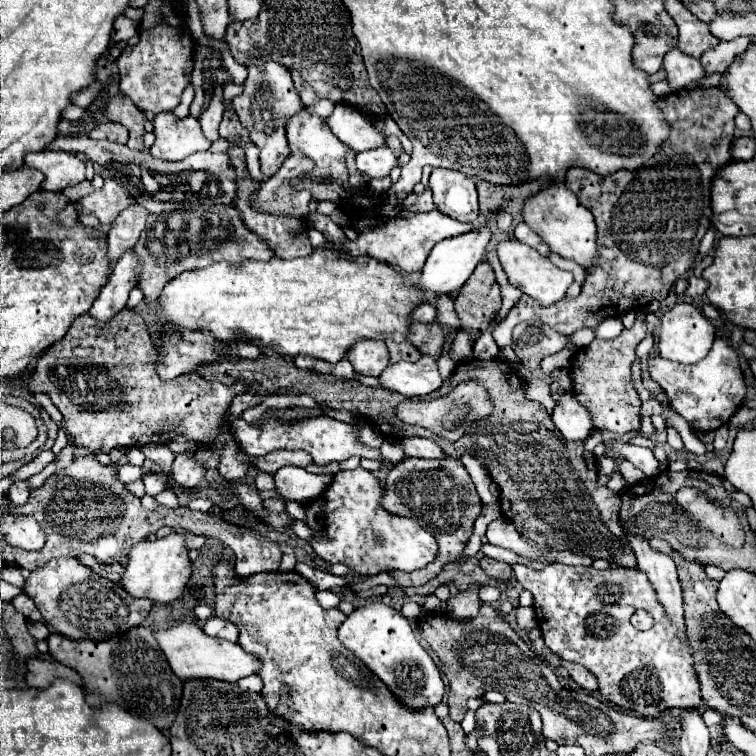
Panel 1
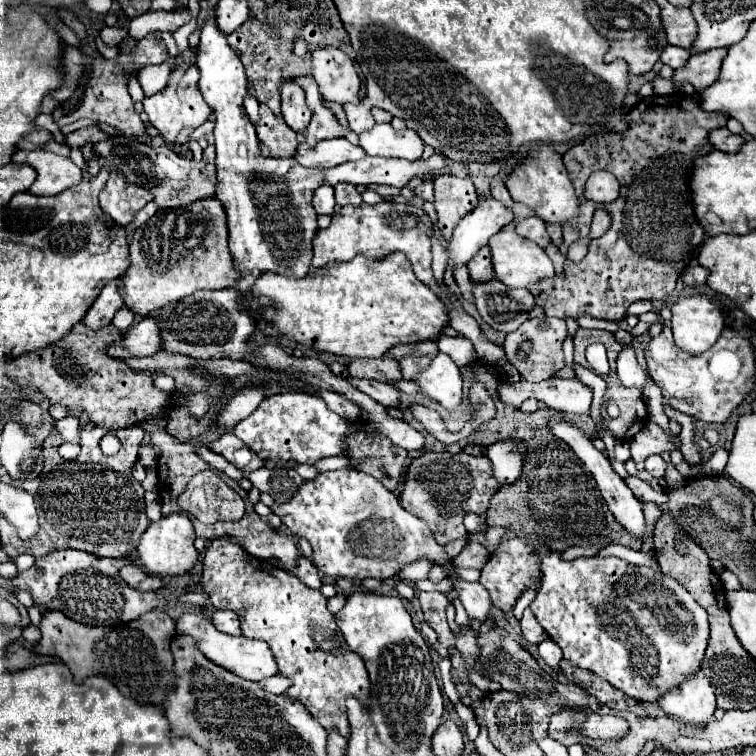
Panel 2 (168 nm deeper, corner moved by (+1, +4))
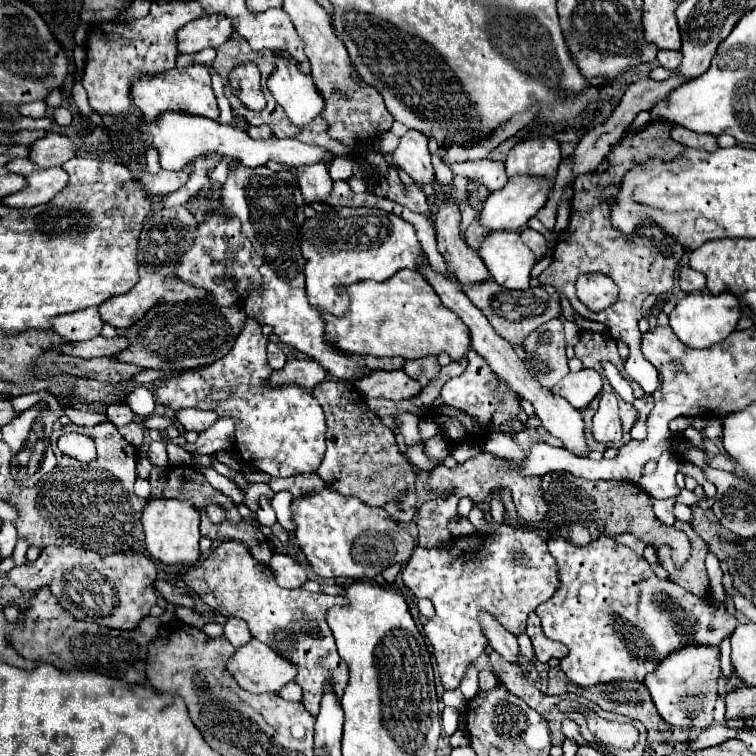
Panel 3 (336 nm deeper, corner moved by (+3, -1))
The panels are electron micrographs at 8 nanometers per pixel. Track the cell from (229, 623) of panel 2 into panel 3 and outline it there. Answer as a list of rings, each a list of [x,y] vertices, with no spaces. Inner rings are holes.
[[[229,619],[225,623],[225,633],[223,635],[229,639],[229,643],[233,647],[241,647],[251,639],[251,633],[249,633],[247,623],[243,619]]]

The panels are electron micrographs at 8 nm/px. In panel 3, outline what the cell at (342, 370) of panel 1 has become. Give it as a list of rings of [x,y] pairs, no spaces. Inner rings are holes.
[[[401,413],[401,415],[395,417],[395,423],[399,425],[399,431],[401,431],[407,447],[417,445],[417,443],[423,443],[423,439],[421,439],[421,435],[419,435],[419,429],[417,429],[419,417],[415,417],[415,415],[411,415],[411,413]]]

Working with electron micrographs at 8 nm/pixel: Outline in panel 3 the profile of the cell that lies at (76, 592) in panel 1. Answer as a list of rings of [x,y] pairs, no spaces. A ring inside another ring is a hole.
[[[49,545],[33,563],[23,563],[21,567],[11,569],[9,581],[13,581],[21,591],[49,587],[61,607],[73,613],[75,619],[97,621],[105,627],[131,631],[143,617],[149,615],[149,609],[157,601],[153,589],[155,575],[155,561],[143,553],[115,553],[101,557],[95,551],[75,545]]]

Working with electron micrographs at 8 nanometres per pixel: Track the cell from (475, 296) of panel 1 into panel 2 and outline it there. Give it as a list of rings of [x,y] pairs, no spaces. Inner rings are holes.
[[[487,246],[471,260],[471,264],[467,264],[467,268],[469,268],[471,284],[485,284],[485,282],[495,280],[495,272],[493,272],[493,264],[491,264],[491,252]]]

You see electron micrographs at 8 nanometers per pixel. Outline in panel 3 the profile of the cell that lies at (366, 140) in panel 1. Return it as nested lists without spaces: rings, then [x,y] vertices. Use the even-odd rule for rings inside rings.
[[[415,129],[407,131],[407,135],[401,139],[401,145],[393,153],[393,157],[399,169],[405,169],[415,183],[427,185],[435,181],[435,171],[431,165],[431,153],[427,149],[425,133]]]

